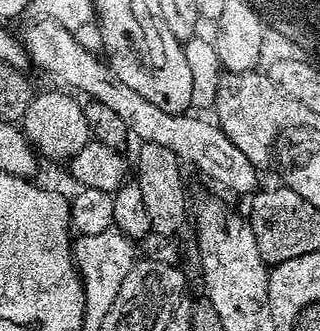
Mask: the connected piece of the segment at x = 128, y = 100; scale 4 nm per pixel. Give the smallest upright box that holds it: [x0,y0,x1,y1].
[21,19,260,195]

